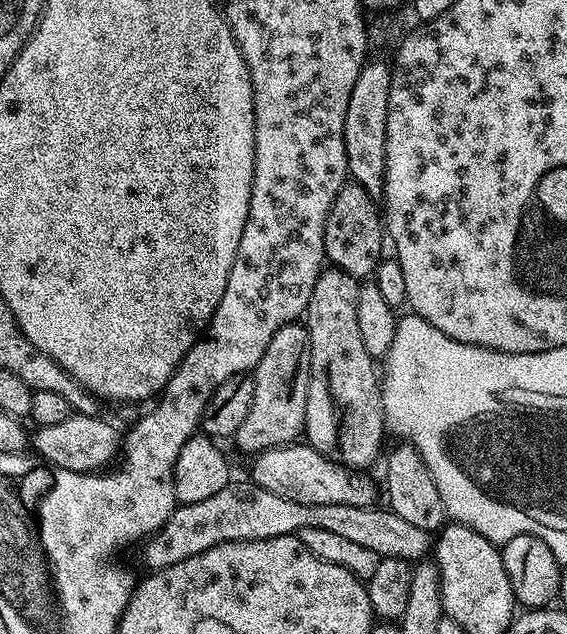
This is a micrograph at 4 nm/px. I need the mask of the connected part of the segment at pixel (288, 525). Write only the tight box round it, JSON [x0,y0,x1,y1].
[146,479,433,570]

